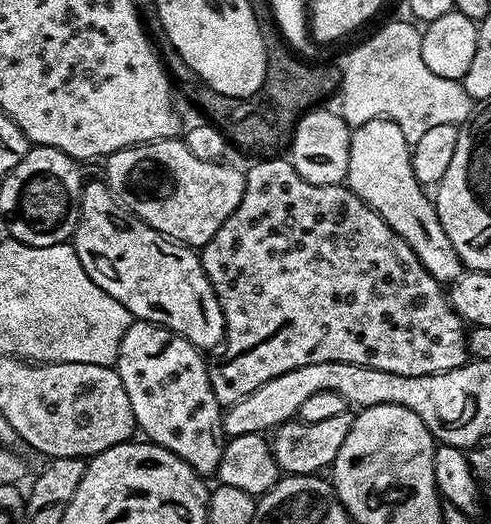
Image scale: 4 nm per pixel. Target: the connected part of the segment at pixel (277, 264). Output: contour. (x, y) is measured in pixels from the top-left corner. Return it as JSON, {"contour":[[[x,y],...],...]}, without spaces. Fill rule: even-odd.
{"contour":[[[256,159],[251,163],[253,165],[250,166],[249,169],[246,169],[244,173],[244,190],[242,191],[242,199],[238,203],[238,207],[230,215],[230,219],[226,219],[226,223],[222,223],[222,227],[218,227],[214,239],[210,239],[203,245],[202,252],[200,253],[200,261],[203,263],[206,275],[214,287],[214,291],[218,295],[218,303],[222,307],[222,315],[224,316],[224,335],[226,338],[222,345],[222,350],[224,349],[224,358],[222,358],[217,365],[212,363],[208,366],[208,378],[212,384],[214,395],[218,399],[218,403],[221,407],[227,407],[234,403],[238,403],[238,399],[242,399],[246,395],[250,395],[250,391],[262,387],[262,383],[266,383],[278,375],[286,375],[286,371],[294,371],[294,367],[306,367],[306,363],[330,363],[331,361],[341,361],[342,363],[354,363],[362,367],[374,367],[378,371],[394,371],[394,375],[434,375],[435,373],[450,371],[451,369],[457,369],[458,367],[468,364],[470,354],[468,351],[466,323],[452,310],[452,303],[449,294],[446,292],[445,286],[441,284],[441,282],[436,281],[434,275],[430,275],[430,271],[426,271],[426,267],[422,267],[418,255],[414,255],[414,251],[410,251],[406,239],[402,239],[398,236],[386,223],[386,219],[382,219],[382,215],[378,215],[374,212],[354,190],[348,188],[347,184],[315,185],[314,183],[306,183],[306,179],[302,179],[302,175],[298,175],[298,171],[293,167],[291,160]]]}

